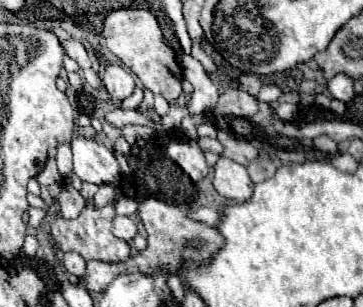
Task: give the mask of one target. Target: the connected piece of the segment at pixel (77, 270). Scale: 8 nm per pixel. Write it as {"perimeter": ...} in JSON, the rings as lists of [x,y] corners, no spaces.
{"perimeter":[[[65,253],[63,255],[63,265],[69,273],[81,277],[81,273],[85,273],[85,259],[79,253]]]}

